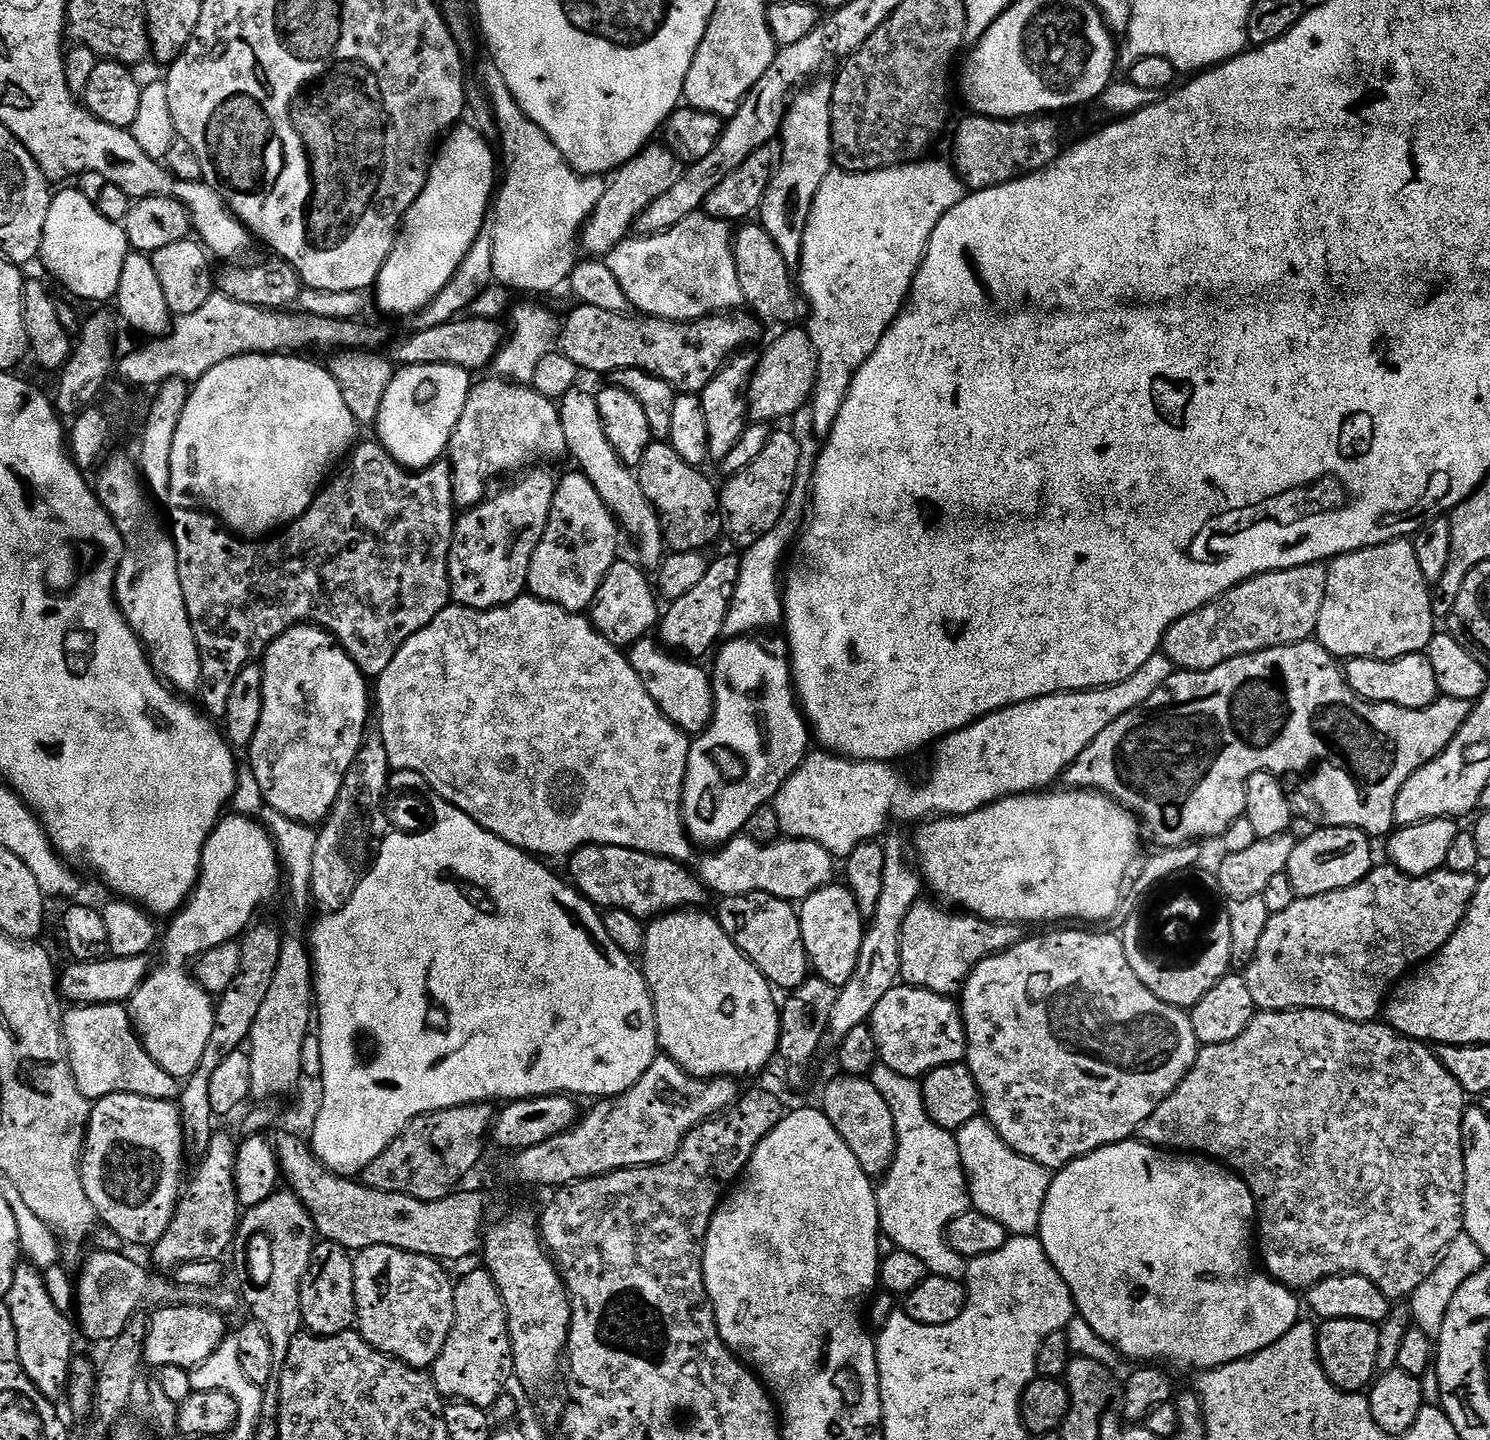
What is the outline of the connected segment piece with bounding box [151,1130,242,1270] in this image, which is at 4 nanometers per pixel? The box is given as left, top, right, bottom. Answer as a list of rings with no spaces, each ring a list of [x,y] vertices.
[[[213,1131],[210,1146],[199,1161],[196,1177],[187,1181],[174,1218],[170,1226],[166,1226],[166,1234],[162,1234],[160,1241],[151,1249],[152,1260],[158,1267],[175,1270],[190,1262],[220,1260],[223,1252],[233,1247],[242,1215],[234,1182],[237,1147],[237,1137],[228,1132]]]

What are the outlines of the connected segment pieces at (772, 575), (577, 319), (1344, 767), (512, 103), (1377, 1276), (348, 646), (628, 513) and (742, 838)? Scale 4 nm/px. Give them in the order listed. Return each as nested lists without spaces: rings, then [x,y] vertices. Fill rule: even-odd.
[[[810,404],[799,408],[790,418],[790,424],[792,424],[790,425],[792,437],[799,446],[794,488],[790,492],[787,508],[779,522],[770,531],[767,531],[758,542],[745,549],[740,556],[738,582],[735,584],[735,592],[731,598],[726,621],[723,623],[723,637],[728,640],[753,635],[756,630],[776,624],[778,626],[783,621],[782,558],[784,556],[785,559],[793,540],[799,533],[801,524],[805,521],[811,497],[812,478],[821,450],[819,437],[814,430],[814,410]]]
[[[580,304],[560,328],[558,351],[583,371],[585,368],[588,372],[611,374],[620,368],[641,368],[643,372],[662,377],[681,393],[699,394],[721,372],[729,357],[752,340],[757,321],[751,315],[738,315],[715,314],[684,323]]]
[[[1315,639],[1303,640],[1297,644],[1287,644],[1286,646],[1274,646],[1254,654],[1242,654],[1238,658],[1230,658],[1222,662],[1222,666],[1214,666],[1210,670],[1201,672],[1186,672],[1183,670],[1173,671],[1172,677],[1164,683],[1142,706],[1122,714],[1078,758],[1069,768],[1064,769],[1062,777],[1063,783],[1072,790],[1095,790],[1103,792],[1111,800],[1117,800],[1124,808],[1136,813],[1143,831],[1152,835],[1152,840],[1156,843],[1157,849],[1180,848],[1183,844],[1193,842],[1203,842],[1213,839],[1215,836],[1223,836],[1228,825],[1234,823],[1239,816],[1244,815],[1246,810],[1246,786],[1248,780],[1259,772],[1304,772],[1311,764],[1324,764],[1316,772],[1316,777],[1312,780],[1312,796],[1316,799],[1316,804],[1320,807],[1320,812],[1324,815],[1323,823],[1334,828],[1357,828],[1362,830],[1370,838],[1387,837],[1389,833],[1397,827],[1394,818],[1394,802],[1398,802],[1398,790],[1406,786],[1406,782],[1422,766],[1426,766],[1434,758],[1438,758],[1450,746],[1450,742],[1462,730],[1466,718],[1472,713],[1474,704],[1471,700],[1462,698],[1450,698],[1440,696],[1430,706],[1425,708],[1403,708],[1393,704],[1372,704],[1364,700],[1354,690],[1350,690],[1348,680],[1344,676],[1343,667],[1338,663],[1337,657],[1332,656]]]
[[[484,58],[480,64],[480,81],[479,87],[492,103],[492,113],[496,119],[496,130],[498,133],[498,141],[500,140],[500,148],[498,144],[498,152],[502,157],[502,179],[498,184],[498,191],[494,196],[494,216],[496,212],[496,221],[491,221],[490,229],[493,234],[493,272],[492,279],[497,285],[504,285],[512,290],[513,293],[519,292],[552,292],[560,283],[567,281],[571,277],[572,269],[578,263],[576,257],[576,248],[578,252],[578,241],[582,236],[582,229],[588,223],[592,212],[598,206],[598,202],[602,202],[602,194],[604,193],[606,184],[599,176],[581,176],[579,172],[573,170],[572,167],[564,160],[564,156],[554,146],[554,142],[550,142],[547,134],[538,127],[534,122],[530,122],[528,115],[522,110],[522,106],[518,106],[518,102],[514,98],[514,94],[510,94],[510,86],[506,86],[506,78],[502,78],[502,73],[498,71],[498,66],[491,58]]]
[[[1292,1008],[1288,1012],[1257,1011],[1250,1022],[1250,1026],[1246,1026],[1246,1030],[1242,1030],[1242,1034],[1238,1034],[1238,1038],[1234,1038],[1234,1042],[1206,1044],[1197,1051],[1194,1066],[1188,1071],[1186,1078],[1182,1078],[1182,1082],[1176,1087],[1174,1094],[1167,1096],[1158,1106],[1158,1110],[1154,1110],[1154,1114],[1150,1114],[1150,1118],[1146,1118],[1146,1122],[1142,1122],[1138,1136],[1143,1143],[1151,1144],[1154,1148],[1179,1150],[1184,1154],[1199,1154],[1201,1157],[1211,1158],[1231,1168],[1236,1175],[1244,1179],[1246,1186],[1252,1191],[1252,1196],[1256,1200],[1258,1256],[1262,1261],[1263,1271],[1267,1272],[1279,1284],[1284,1284],[1287,1288],[1293,1290],[1307,1290],[1313,1288],[1318,1282],[1322,1282],[1327,1276],[1342,1276],[1345,1274],[1349,1276],[1361,1276],[1362,1278],[1370,1278],[1370,1282],[1374,1282],[1374,1286],[1378,1286],[1378,1290],[1382,1290],[1382,1294],[1386,1294],[1389,1301],[1400,1302],[1403,1301],[1400,1300],[1403,1296],[1404,1299],[1411,1297],[1412,1292],[1418,1290],[1418,1286],[1422,1286],[1422,1282],[1426,1282],[1426,1278],[1430,1278],[1430,1274],[1434,1274],[1434,1270],[1438,1266],[1441,1256],[1443,1256],[1446,1249],[1450,1246],[1450,1242],[1454,1242],[1454,1238],[1458,1238],[1464,1232],[1464,1183],[1466,1182],[1466,1166],[1464,1165],[1462,1118],[1464,1117],[1465,1107],[1466,1094],[1462,1090],[1462,1086],[1458,1086],[1458,1078],[1454,1078],[1454,1074],[1450,1074],[1450,1070],[1446,1070],[1446,1066],[1442,1066],[1442,1062],[1436,1056],[1435,1051],[1425,1041],[1412,1040],[1408,1036],[1403,1036],[1401,1032],[1394,1030],[1386,1022],[1363,1024],[1362,1022],[1347,1020],[1338,1014],[1327,1012],[1326,1010],[1318,1010],[1317,1008]]]
[[[379,442],[357,443],[347,459],[343,461],[339,471],[317,492],[312,505],[283,530],[277,531],[267,538],[241,538],[225,528],[217,517],[199,507],[182,508],[176,506],[173,508],[170,535],[176,544],[178,578],[182,578],[182,594],[186,594],[186,610],[190,614],[190,622],[194,626],[194,638],[200,647],[200,661],[204,675],[203,691],[199,693],[198,700],[201,700],[199,703],[202,705],[203,711],[216,722],[224,719],[226,702],[230,698],[230,686],[234,686],[234,678],[248,664],[263,657],[265,648],[272,644],[274,638],[280,636],[285,629],[305,622],[315,622],[321,627],[327,628],[350,654],[350,658],[354,658],[354,662],[360,667],[365,677],[378,678],[386,670],[386,666],[390,666],[390,662],[394,662],[394,654],[398,654],[402,645],[411,636],[418,634],[418,630],[422,630],[430,622],[434,622],[434,618],[438,618],[441,610],[449,607],[452,600],[452,587],[448,577],[448,555],[452,545],[452,532],[456,528],[458,509],[454,502],[454,490],[452,489],[452,465],[444,458],[437,460],[429,468],[409,470],[401,466],[384,449],[383,444]]]
[[[581,386],[568,389],[565,396],[559,397],[558,407],[562,418],[562,430],[566,433],[567,455],[576,459],[575,467],[584,473],[586,478],[598,490],[598,498],[616,517],[616,523],[636,539],[636,548],[640,551],[639,563],[645,569],[656,570],[664,562],[666,545],[664,532],[660,528],[660,518],[640,485],[640,477],[629,465],[624,464],[614,454],[610,438],[606,438],[606,429],[602,427],[602,414],[598,414],[598,402],[595,395]]]
[[[746,834],[732,837],[727,844],[719,850],[709,851],[708,856],[700,860],[698,875],[704,887],[717,892],[717,897],[745,896],[751,892],[765,892],[771,896],[777,896],[789,902],[799,902],[806,899],[814,890],[824,888],[827,884],[833,883],[832,863],[834,857],[818,842],[809,840],[794,840],[791,838],[781,838],[774,844],[759,844],[757,840],[751,840]]]

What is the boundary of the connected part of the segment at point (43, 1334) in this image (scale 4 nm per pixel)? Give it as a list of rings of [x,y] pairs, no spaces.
[[[28,1262],[17,1264],[6,1303],[18,1338],[18,1358],[22,1370],[43,1396],[53,1402],[59,1401],[59,1396],[61,1399],[68,1390],[76,1336],[78,1340],[77,1325],[70,1319],[69,1313],[54,1306],[46,1291],[43,1271]]]

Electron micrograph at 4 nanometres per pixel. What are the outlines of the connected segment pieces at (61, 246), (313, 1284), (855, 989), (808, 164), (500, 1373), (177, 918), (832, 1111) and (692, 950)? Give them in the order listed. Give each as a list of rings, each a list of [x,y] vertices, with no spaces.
[[[72,186],[72,188],[64,188],[59,193],[58,191],[53,195],[50,206],[46,210],[46,230],[42,234],[42,246],[40,247],[40,254],[38,257],[39,263],[44,263],[44,268],[69,292],[72,296],[77,296],[80,300],[93,300],[94,303],[100,306],[103,300],[111,301],[115,297],[116,291],[118,290],[118,284],[122,282],[122,266],[126,262],[126,258],[130,254],[128,247],[128,239],[124,233],[123,227],[114,222],[110,222],[110,218],[102,218],[102,214],[96,208],[96,201],[86,198],[86,194],[80,192],[79,187]]]
[[[334,1242],[317,1243],[310,1266],[300,1280],[304,1328],[314,1336],[337,1336],[357,1327],[353,1253]]]
[[[892,836],[883,841],[886,850],[886,871],[882,880],[882,898],[878,898],[875,914],[870,918],[864,933],[862,950],[858,954],[858,966],[854,966],[854,974],[844,988],[839,989],[834,1002],[834,1010],[830,1010],[828,1032],[824,1035],[824,1044],[839,1049],[840,1043],[858,1026],[868,1024],[874,1014],[874,1006],[882,1002],[882,997],[890,994],[890,990],[901,983],[900,979],[900,935],[902,922],[906,914],[921,899],[922,877],[910,855],[910,848],[904,845],[900,836]]]
[[[816,78],[807,86],[801,87],[793,95],[788,111],[784,114],[784,125],[780,128],[778,145],[778,163],[772,173],[772,180],[768,183],[768,189],[764,195],[764,201],[758,213],[759,223],[774,238],[774,246],[782,250],[782,258],[790,266],[799,265],[802,246],[804,245],[804,231],[808,215],[812,209],[814,198],[818,194],[818,186],[826,178],[828,172],[833,171],[832,163],[832,86],[831,79]]]
[[[483,1266],[457,1279],[454,1287],[454,1322],[442,1354],[432,1363],[430,1375],[445,1401],[461,1400],[492,1410],[505,1395],[508,1379],[511,1381],[514,1376],[506,1306],[494,1278]]]
[[[225,815],[208,836],[200,879],[188,903],[171,917],[168,933],[163,933],[164,965],[153,967],[140,989],[127,1001],[132,1027],[144,1049],[166,1070],[166,1074],[187,1078],[198,1070],[202,1050],[214,1030],[213,997],[184,967],[214,946],[235,941],[253,923],[256,911],[268,904],[282,888],[282,865],[277,856],[276,841],[263,823],[248,816]]]
[[[836,1074],[836,1077],[824,1088],[822,1110],[830,1118],[834,1130],[842,1134],[846,1146],[854,1150],[858,1166],[873,1178],[883,1177],[896,1157],[896,1127],[894,1114],[882,1094],[872,1085],[871,1079],[858,1076]]]
[[[677,910],[655,917],[646,928],[642,971],[652,995],[652,1005],[656,1011],[656,1042],[659,1051],[674,1062],[678,1062],[678,1066],[682,1066],[682,1070],[686,1070],[692,1076],[699,1076],[701,1080],[741,1078],[740,1076],[752,1076],[755,1072],[762,1071],[771,1062],[772,1056],[774,1060],[780,1046],[781,1005],[776,1004],[775,994],[777,995],[777,993],[774,991],[773,985],[769,984],[766,977],[758,970],[758,966],[749,962],[747,956],[742,954],[742,950],[738,950],[736,943],[728,937],[726,930],[722,930],[719,919],[715,915],[707,916],[704,910]]]

